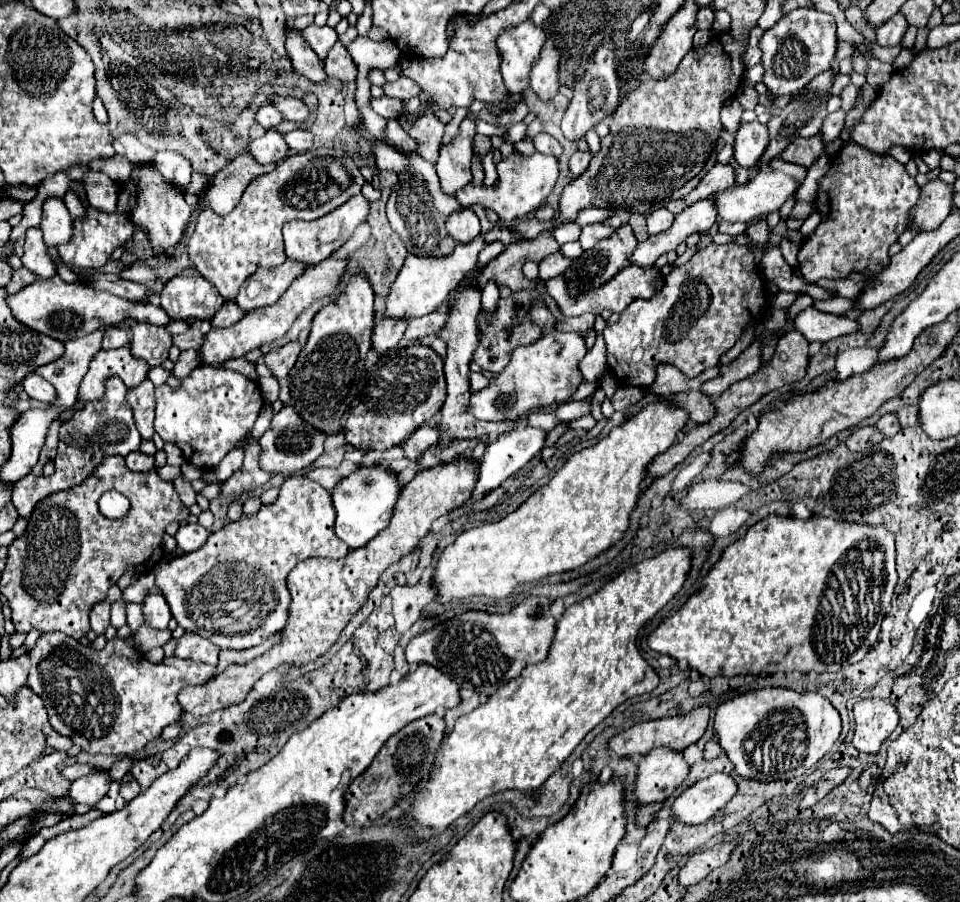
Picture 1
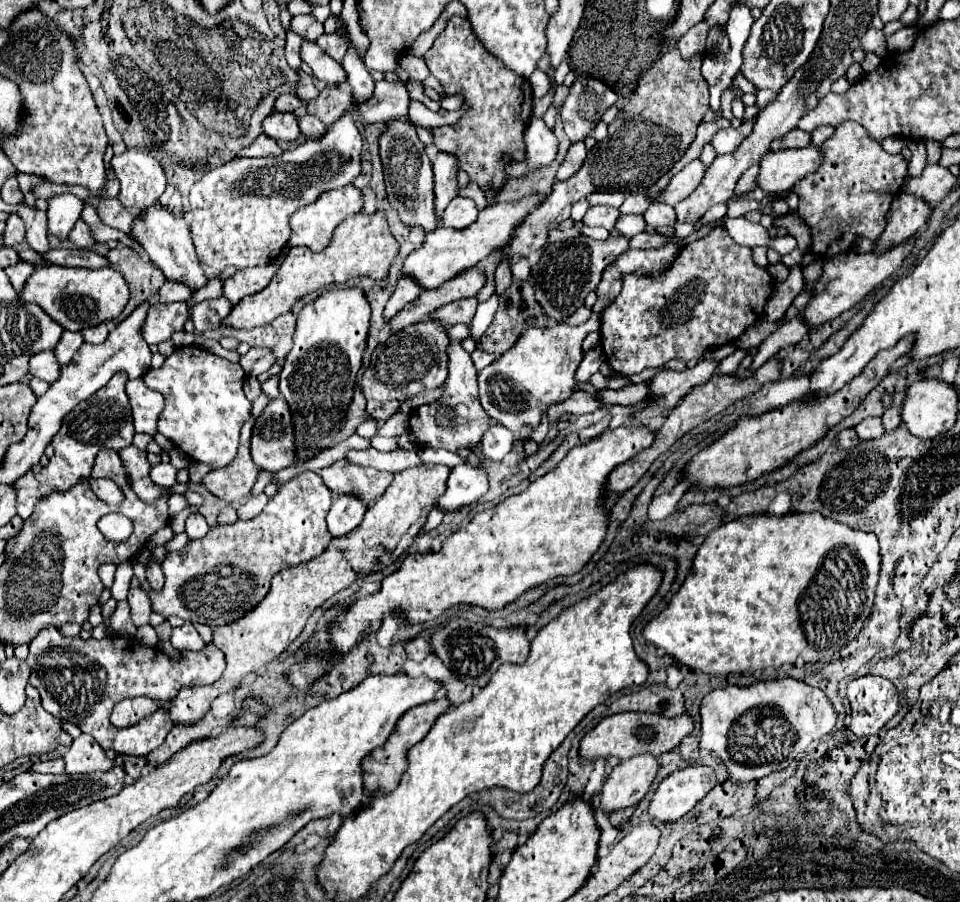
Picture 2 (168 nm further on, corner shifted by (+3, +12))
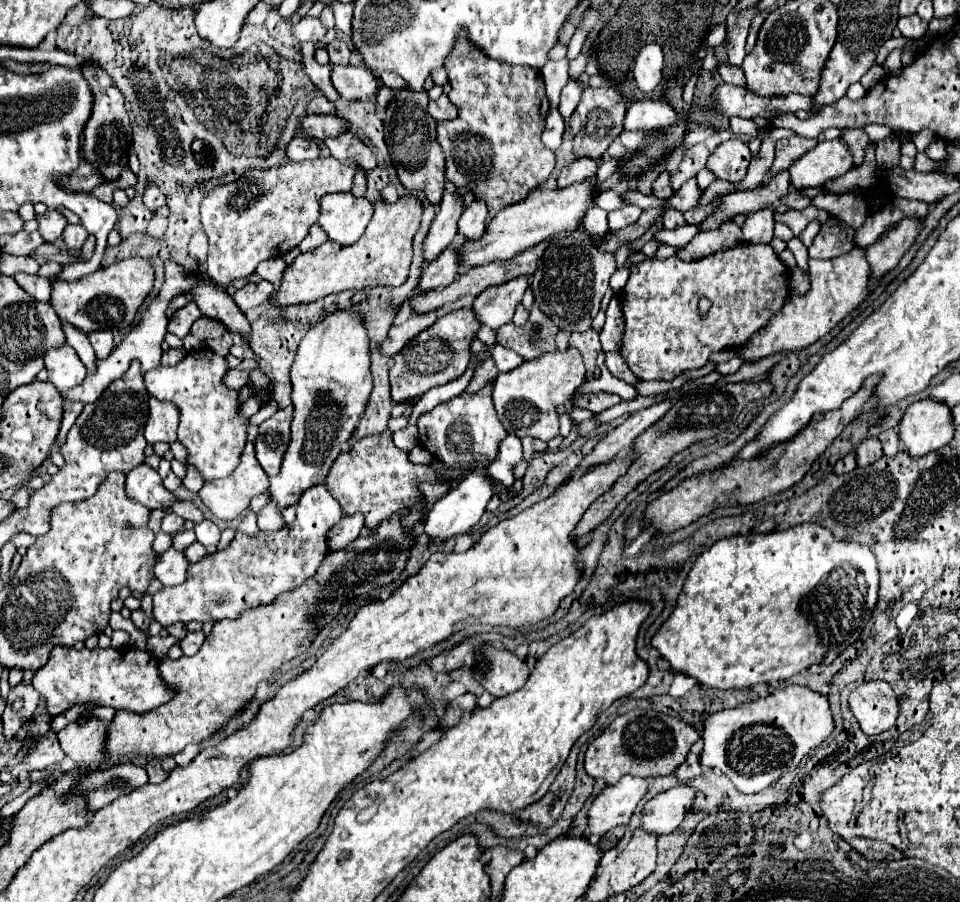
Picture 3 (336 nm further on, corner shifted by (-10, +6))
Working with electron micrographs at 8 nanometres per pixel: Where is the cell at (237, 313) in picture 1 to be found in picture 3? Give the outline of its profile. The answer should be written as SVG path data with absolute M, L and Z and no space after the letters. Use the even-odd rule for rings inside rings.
M201 316L193 324L191 334L197 336L199 340L213 340L213 338L221 338L225 332L223 332L221 324L217 324L217 320L209 320L209 316Z

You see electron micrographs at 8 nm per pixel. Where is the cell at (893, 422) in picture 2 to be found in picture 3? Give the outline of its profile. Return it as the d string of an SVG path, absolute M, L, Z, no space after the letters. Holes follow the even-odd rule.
M885 430L885 432L881 432L879 440L883 442L883 452L887 456L895 456L899 452L899 434L897 434L897 430Z

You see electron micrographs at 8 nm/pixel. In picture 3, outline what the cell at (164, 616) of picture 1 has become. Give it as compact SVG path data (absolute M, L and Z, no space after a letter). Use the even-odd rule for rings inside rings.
M169 548L161 556L157 556L155 564L155 576L163 586L179 586L185 582L185 572L187 572L189 562L185 560L183 552Z

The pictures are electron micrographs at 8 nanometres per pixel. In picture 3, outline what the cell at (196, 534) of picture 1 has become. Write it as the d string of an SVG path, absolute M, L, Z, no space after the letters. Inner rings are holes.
M203 520L195 526L195 534L197 534L197 540L207 548L207 552L217 550L217 542L221 536L221 530L217 524L213 524L211 520Z

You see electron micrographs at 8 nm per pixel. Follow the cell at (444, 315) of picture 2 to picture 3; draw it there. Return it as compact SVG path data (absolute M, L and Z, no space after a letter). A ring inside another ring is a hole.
M519 276L505 284L481 292L473 302L473 312L479 324L497 330L503 324L511 322L515 314L515 306L521 302L525 288L527 288L527 278Z

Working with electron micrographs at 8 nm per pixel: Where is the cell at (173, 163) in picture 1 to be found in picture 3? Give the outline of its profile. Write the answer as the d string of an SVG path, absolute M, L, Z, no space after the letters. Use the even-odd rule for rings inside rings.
M149 182L149 184L145 186L145 192L143 192L143 204L145 204L151 212L155 212L157 208L165 206L165 194L159 190L157 184Z

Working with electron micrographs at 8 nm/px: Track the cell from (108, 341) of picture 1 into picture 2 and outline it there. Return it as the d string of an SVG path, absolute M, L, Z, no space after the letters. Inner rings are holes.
M98 324L98 326L94 326L94 328L82 330L82 338L84 338L86 344L102 344L102 342L106 340L106 336L108 336L106 324Z

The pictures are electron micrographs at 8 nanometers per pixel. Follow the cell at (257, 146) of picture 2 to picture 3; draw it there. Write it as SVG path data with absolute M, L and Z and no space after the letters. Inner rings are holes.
M295 136L287 148L285 148L287 160L293 162L301 162L301 160L315 160L319 156L319 146L315 144L315 140L305 138L305 136Z

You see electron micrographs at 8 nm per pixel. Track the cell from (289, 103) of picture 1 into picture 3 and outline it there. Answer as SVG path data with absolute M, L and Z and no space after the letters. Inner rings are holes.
M313 42L303 44L301 54L303 54L303 60L301 60L303 72L305 72L305 74L309 76L309 80L325 94L327 100L335 102L335 100L339 98L339 94L337 94L337 90L333 90L333 84L331 84L331 78L329 78L331 66L329 66L329 64L327 64L327 66L321 66L321 64L315 62L315 44L313 44Z

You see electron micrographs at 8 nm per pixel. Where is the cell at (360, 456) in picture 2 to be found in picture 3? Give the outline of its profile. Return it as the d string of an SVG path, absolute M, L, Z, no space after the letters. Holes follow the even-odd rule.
M415 446L411 452L409 452L409 462L411 464L431 464L431 460L433 460L433 456L429 454L429 452L425 452L425 448L421 448L421 446Z

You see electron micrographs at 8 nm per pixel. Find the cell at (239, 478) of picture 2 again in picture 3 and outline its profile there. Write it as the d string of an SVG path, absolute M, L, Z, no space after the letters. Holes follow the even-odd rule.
M247 442L245 446L245 452L241 456L241 464L239 468L223 478L223 480L211 480L211 482L205 482L205 486L201 488L199 496L201 500L205 502L205 506L221 520L233 520L237 518L239 514L243 514L247 508L249 508L249 502L251 498L263 494L269 490L269 476L265 474L265 470L261 468L261 464L257 464L257 458L255 458L255 448L253 448L253 442Z

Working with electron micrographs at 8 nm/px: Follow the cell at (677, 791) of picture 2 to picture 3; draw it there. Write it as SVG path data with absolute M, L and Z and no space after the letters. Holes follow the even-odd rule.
M689 784L675 786L663 794L657 794L645 804L641 826L647 832L671 834L681 826L685 814L691 810L697 792Z

